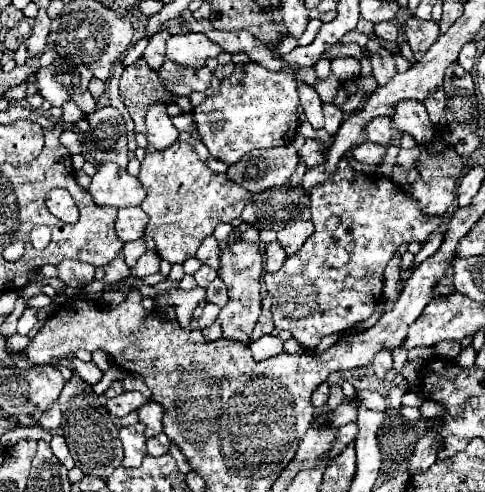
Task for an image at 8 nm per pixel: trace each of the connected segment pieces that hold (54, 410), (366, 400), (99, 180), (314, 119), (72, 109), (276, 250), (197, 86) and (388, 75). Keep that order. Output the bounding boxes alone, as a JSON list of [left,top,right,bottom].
[[40,403,62,431],[356,391,384,411],[88,163,146,209],[298,83,324,129],[62,101,84,123],[264,241,286,273],[160,61,212,95],[366,41,396,85]]

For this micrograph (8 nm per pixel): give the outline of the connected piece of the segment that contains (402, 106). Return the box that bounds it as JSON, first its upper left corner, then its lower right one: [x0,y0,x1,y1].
[392,101,434,143]

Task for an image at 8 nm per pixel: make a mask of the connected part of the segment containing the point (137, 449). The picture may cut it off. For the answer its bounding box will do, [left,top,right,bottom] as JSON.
[120,423,146,467]

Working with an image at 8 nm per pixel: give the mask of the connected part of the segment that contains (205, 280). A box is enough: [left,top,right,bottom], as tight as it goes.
[194,265,218,289]

